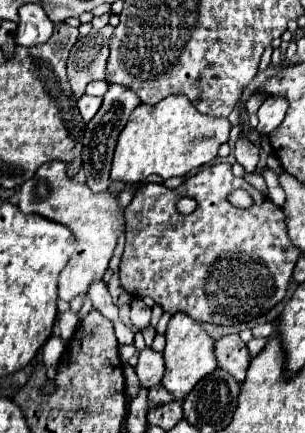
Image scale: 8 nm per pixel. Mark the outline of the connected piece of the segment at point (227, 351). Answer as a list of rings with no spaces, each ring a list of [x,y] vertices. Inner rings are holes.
[[[229,334],[217,340],[215,358],[219,368],[229,372],[237,382],[245,380],[245,372],[251,364],[251,356],[247,352],[247,344],[239,338],[239,334]]]

